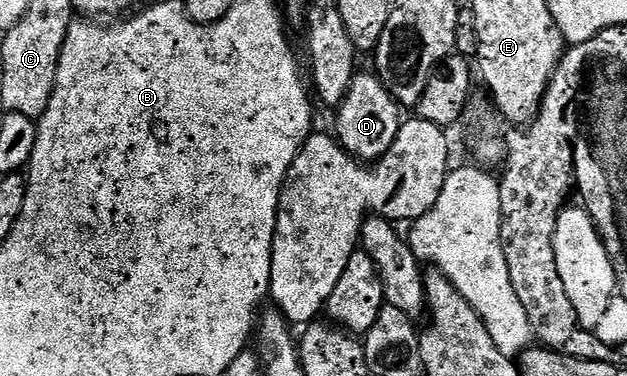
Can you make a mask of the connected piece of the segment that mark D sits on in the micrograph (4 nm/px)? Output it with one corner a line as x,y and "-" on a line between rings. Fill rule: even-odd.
372,72
363,73
354,76
351,87
347,91
340,109
336,110
337,130
335,130
335,136
341,142
341,145
345,148
345,152
349,154
350,158
362,163
375,163
380,157
384,157
385,152
391,147
391,143
395,143
397,133
401,130
403,124
403,116
401,117
403,109
402,106
398,105
397,100
385,90
383,83
378,77

